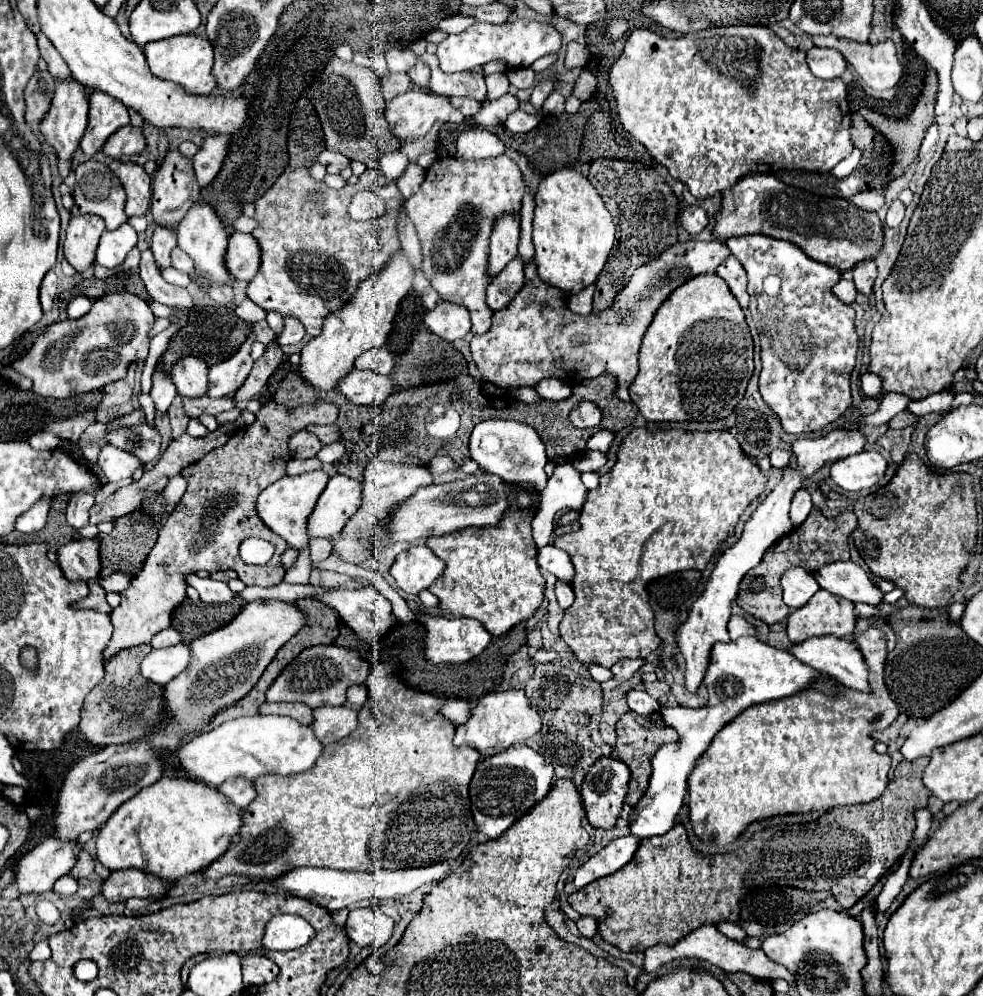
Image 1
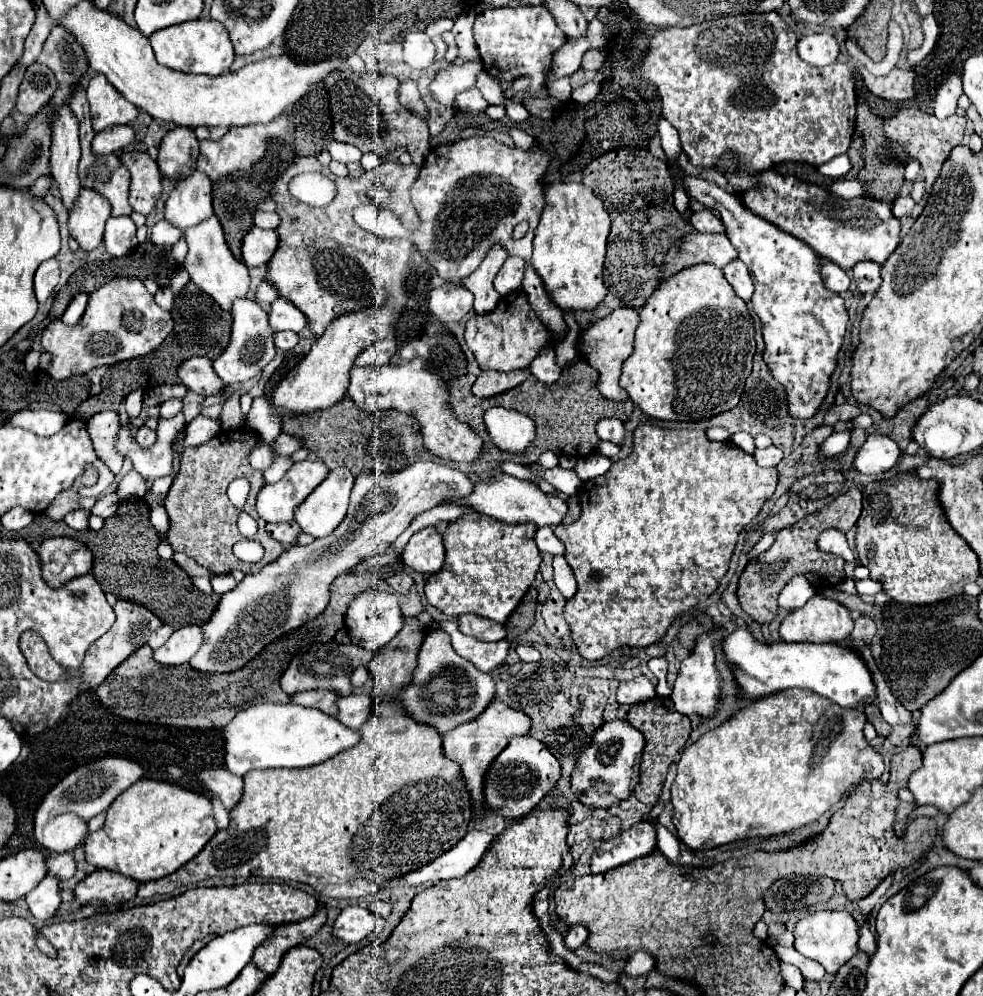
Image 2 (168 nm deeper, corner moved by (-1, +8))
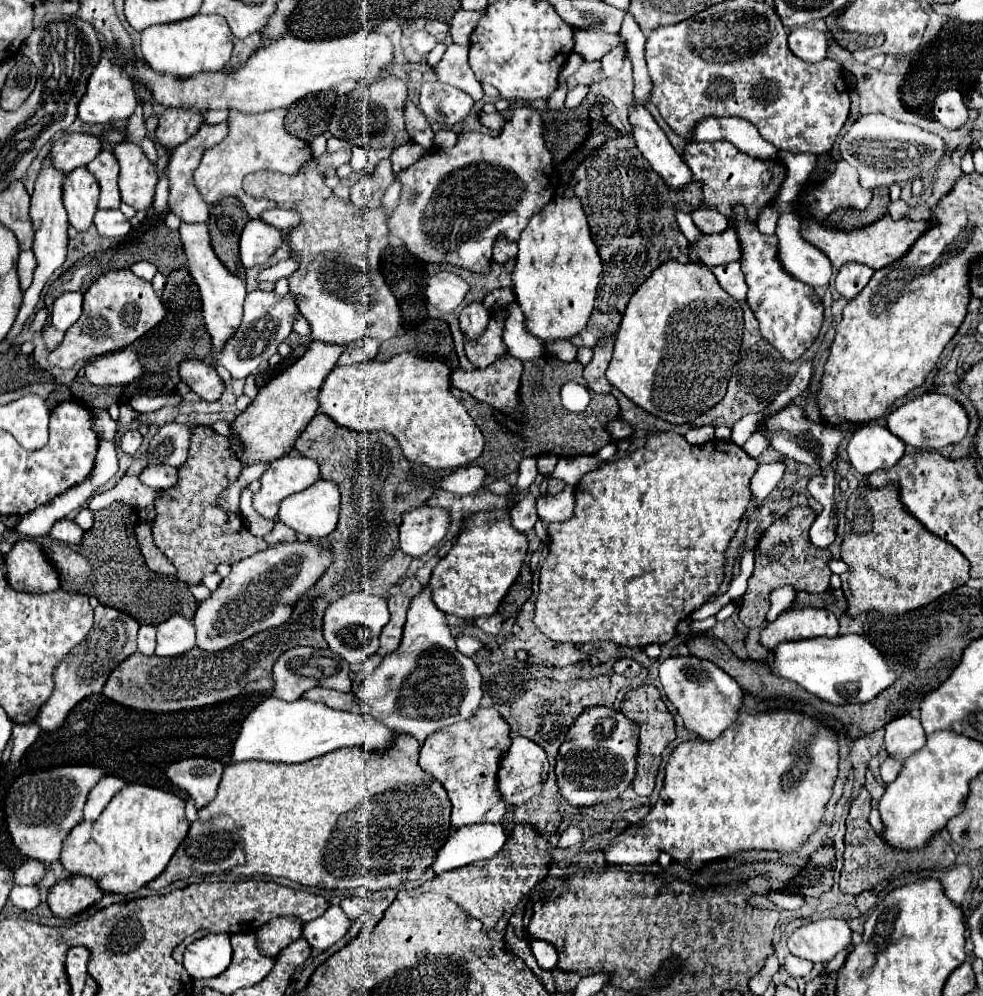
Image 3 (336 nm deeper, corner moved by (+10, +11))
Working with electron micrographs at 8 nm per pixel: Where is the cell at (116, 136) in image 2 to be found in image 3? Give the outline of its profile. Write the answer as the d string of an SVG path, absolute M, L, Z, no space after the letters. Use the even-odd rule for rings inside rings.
M62 133L52 143L54 167L70 173L76 167L84 167L102 151L102 141L96 135L88 133Z

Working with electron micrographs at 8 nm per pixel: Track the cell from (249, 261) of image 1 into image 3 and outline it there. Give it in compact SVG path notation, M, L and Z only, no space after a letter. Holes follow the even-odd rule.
M252 219L246 223L242 235L240 235L240 261L244 267L254 267L266 263L266 259L280 247L284 241L282 231L276 227Z

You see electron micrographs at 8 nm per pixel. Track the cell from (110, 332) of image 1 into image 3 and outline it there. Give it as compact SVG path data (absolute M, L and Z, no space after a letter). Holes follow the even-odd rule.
M108 271L84 293L82 317L66 331L62 345L48 355L48 361L60 369L70 369L82 359L90 361L98 355L120 351L156 327L164 315L166 311L160 297L154 293L148 281L138 279L132 271Z

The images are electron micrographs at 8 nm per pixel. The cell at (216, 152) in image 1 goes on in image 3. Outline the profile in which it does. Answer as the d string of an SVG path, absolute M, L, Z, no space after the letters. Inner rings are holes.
M274 109L274 111L266 111L266 113L258 113L258 115L242 115L238 111L228 113L226 139L222 143L218 143L216 147L204 151L200 167L194 171L194 183L208 205L220 203L222 197L226 197L226 195L234 195L244 203L244 207L252 219L258 219L264 209L276 207L275 201L256 199L256 197L246 195L242 189L242 179L248 173L262 171L262 169L294 175L312 157L310 147L302 139L290 135L284 129L284 115L286 115L286 109Z

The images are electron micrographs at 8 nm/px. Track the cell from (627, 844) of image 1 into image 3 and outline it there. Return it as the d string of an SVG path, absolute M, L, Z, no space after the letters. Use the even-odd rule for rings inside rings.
M794 709L738 713L738 719L732 723L732 727L728 727L718 739L714 739L714 741L704 741L704 739L684 741L672 751L672 755L668 759L668 765L666 765L666 779L664 779L664 787L660 791L658 803L652 807L650 815L640 825L628 827L624 833L614 837L602 849L604 859L606 859L608 865L644 865L644 863L654 863L658 859L658 851L668 851L672 855L672 859L688 865L690 869L698 869L706 861L714 861L714 859L720 859L720 857L730 857L736 851L744 851L744 849L794 851L808 839L808 835L812 831L816 831L816 827L818 827L818 823L824 815L824 807L830 799L830 789L834 787L834 781L836 781L836 775L838 775L838 759L840 759L838 757L838 731L834 731L826 723L820 723L818 719L812 719L810 715L804 715L804 713L794 711Z

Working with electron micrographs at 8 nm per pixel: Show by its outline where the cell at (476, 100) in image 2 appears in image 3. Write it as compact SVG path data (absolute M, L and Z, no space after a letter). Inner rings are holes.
M430 81L420 87L420 109L430 123L454 125L470 113L472 105L474 99L452 85Z

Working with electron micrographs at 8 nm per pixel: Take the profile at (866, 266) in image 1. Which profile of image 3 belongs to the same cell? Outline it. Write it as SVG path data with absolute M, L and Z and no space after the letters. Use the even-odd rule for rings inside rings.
M846 263L836 273L836 291L846 299L854 299L868 285L872 273L874 271L870 267L864 267L860 263Z

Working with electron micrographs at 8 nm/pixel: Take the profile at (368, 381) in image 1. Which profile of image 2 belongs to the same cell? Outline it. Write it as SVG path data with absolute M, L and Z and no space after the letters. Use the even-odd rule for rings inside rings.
M413 358L407 364L385 366L353 366L347 396L361 412L383 414L389 408L409 414L417 420L423 436L423 446L429 454L451 462L475 462L483 450L483 440L471 430L471 426L457 418L451 408L449 384L435 372L427 370L421 358Z

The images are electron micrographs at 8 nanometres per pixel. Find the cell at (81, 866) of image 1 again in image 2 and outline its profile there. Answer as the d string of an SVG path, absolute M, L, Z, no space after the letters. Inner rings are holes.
M51 854L47 858L47 876L55 876L57 880L69 880L75 874L73 854Z

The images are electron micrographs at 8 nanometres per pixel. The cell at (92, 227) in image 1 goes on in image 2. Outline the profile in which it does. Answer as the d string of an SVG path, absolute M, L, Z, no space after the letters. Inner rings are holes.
M83 188L79 202L69 212L69 234L77 238L83 250L93 250L103 240L105 220L111 216L111 204L91 188Z

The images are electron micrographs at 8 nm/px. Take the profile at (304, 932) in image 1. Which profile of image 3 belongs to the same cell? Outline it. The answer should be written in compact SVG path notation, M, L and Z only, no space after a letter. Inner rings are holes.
M210 933L186 947L182 965L192 979L208 979L226 971L230 961L232 961L230 935Z

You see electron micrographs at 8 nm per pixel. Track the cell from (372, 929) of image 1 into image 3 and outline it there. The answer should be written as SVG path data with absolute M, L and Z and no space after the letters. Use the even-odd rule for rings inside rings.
M330 905L322 917L306 923L302 933L304 933L304 939L310 943L310 947L328 949L338 939L342 939L350 927L352 927L352 919L348 919L342 907Z

